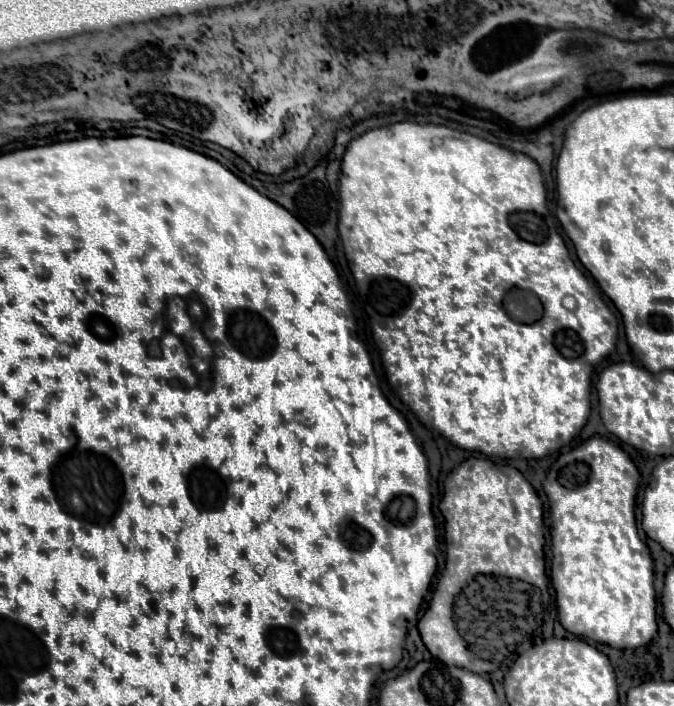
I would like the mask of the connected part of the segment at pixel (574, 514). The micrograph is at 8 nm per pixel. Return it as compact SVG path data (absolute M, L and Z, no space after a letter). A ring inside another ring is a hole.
M593 436L587 442L583 442L581 446L569 450L565 454L561 454L553 462L553 466L549 468L547 478L543 482L543 488L545 488L545 494L547 494L547 500L549 500L551 522L553 522L551 524L551 552L553 552L553 560L551 560L551 584L553 584L556 592L556 604L557 608L559 608L561 626L567 632L575 634L575 636L583 636L583 638L589 638L589 640L599 642L599 644L609 644L613 648L639 648L639 646L645 646L647 642L651 642L651 638L657 634L657 622L655 622L657 597L655 588L653 588L653 558L649 554L647 544L639 538L635 518L637 486L639 486L639 472L637 472L633 460L629 458L629 454L623 448L619 448L615 442L605 440L601 436ZM611 522L613 522L613 528L615 528L615 534L617 534L617 552L609 552L609 528L611 528Z

